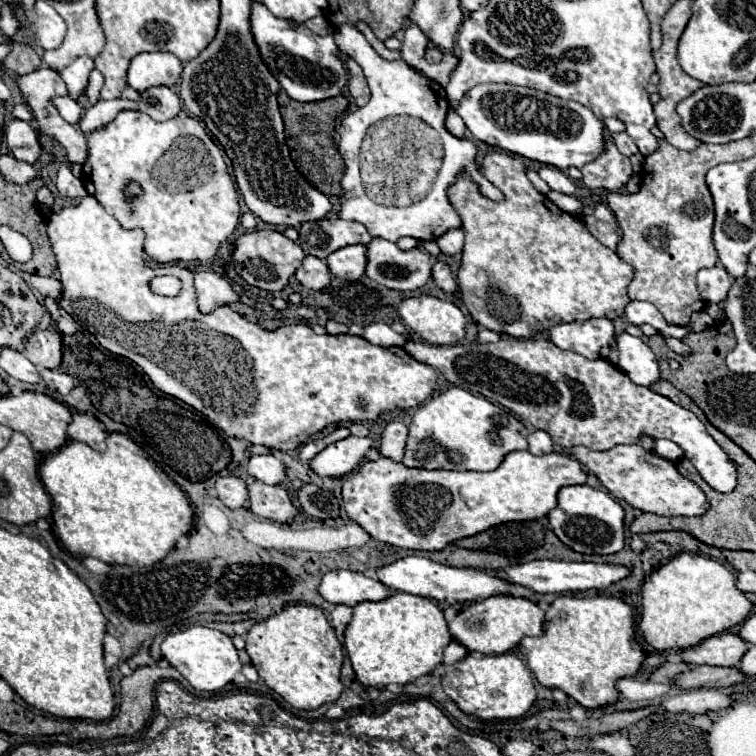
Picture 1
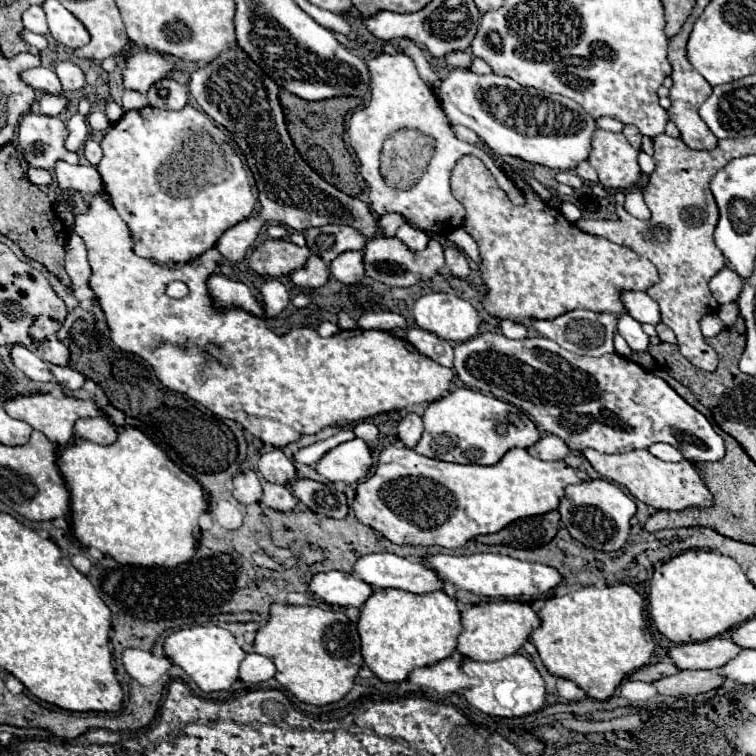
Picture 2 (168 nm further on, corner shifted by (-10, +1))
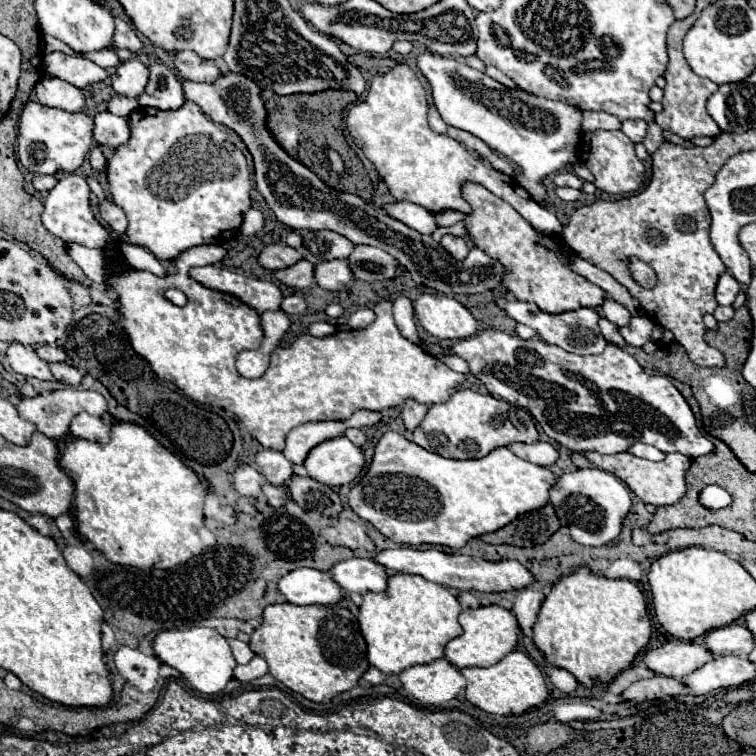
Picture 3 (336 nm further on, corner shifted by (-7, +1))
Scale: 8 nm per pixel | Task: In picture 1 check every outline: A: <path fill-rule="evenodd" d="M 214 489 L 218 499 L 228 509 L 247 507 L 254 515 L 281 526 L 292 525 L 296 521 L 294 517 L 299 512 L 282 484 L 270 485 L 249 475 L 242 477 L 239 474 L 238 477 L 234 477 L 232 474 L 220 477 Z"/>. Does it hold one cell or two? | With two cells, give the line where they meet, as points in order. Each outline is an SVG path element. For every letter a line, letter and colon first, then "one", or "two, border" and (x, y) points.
A: two, border (244, 477), (248, 493), (248, 506)

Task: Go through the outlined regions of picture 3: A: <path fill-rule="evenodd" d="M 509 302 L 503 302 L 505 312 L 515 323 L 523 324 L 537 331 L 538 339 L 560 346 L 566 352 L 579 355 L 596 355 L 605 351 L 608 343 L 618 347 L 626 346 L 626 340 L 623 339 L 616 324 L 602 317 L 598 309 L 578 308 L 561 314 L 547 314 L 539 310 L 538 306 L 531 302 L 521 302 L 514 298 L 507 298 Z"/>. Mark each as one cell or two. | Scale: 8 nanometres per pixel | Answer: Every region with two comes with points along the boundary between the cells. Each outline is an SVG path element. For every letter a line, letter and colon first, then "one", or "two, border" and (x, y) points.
A: two, border (601, 316), (598, 320), (598, 327), (608, 342)

